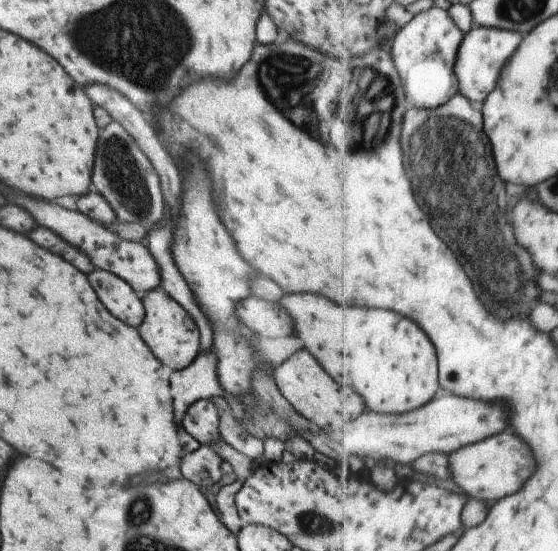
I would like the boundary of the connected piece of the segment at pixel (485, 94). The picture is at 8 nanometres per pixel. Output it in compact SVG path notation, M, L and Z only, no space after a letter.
M478 26L468 33L457 64L461 93L476 104L484 105L488 97L491 97L491 94L499 87L504 71L524 43L525 36L522 33L506 29Z

